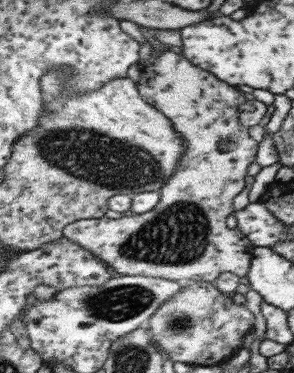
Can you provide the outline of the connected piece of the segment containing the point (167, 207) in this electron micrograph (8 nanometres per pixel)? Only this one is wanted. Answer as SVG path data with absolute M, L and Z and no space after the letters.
M165 50L156 57L150 65L142 66L140 68L141 78L138 82L138 89L140 90L141 97L149 105L160 110L169 117L172 125L175 127L176 133L182 139L182 146L184 152L181 152L180 159L177 160L176 167L173 170L169 179L165 181L163 187L158 189L160 193L160 201L155 205L153 209L142 214L135 214L134 216L122 216L118 219L109 219L102 217L101 219L88 219L79 220L67 225L64 229L64 236L68 237L71 241L79 242L85 249L88 249L91 253L94 253L101 261L104 261L115 273L125 276L145 276L145 277L157 277L161 279L167 279L169 281L176 281L178 283L184 282L212 282L220 273L234 273L238 278L246 275L250 266L251 251L253 245L249 240L244 238L244 235L238 230L238 228L232 228L225 226L227 216L233 212L233 197L238 193L241 193L243 189L243 177L246 175L247 167L250 163L253 163L255 154L258 148L258 143L249 137L249 128L242 126L238 121L238 112L241 110L241 105L245 102L243 94L238 90L238 87L229 86L224 81L217 79L214 74L203 71L194 65L191 65L182 54L175 54L171 50Z

